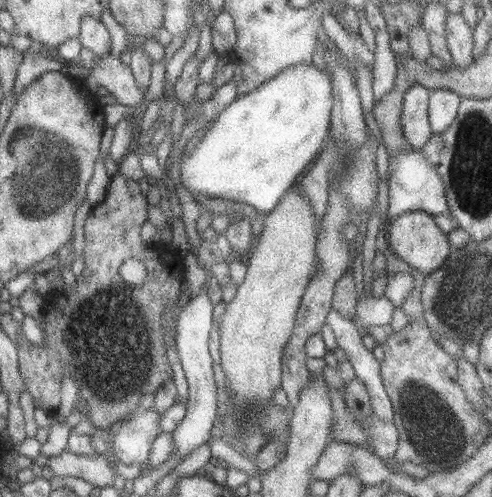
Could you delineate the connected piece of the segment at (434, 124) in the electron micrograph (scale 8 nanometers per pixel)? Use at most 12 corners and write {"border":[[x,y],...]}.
{"border":[[430,91],[429,123],[443,133],[455,121],[461,97]]}

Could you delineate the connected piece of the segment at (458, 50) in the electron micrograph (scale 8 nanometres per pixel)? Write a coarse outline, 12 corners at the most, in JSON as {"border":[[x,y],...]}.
{"border":[[462,14],[446,17],[454,68],[474,61],[473,30]]}

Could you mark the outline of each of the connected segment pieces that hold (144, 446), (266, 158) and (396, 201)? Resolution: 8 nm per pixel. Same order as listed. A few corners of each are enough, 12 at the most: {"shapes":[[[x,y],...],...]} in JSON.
{"shapes":[[[140,408],[111,445],[126,466],[148,463],[161,413]],[[297,64],[237,97],[182,186],[264,217],[324,149],[331,72]],[[420,150],[389,154],[389,221],[449,213]]]}

